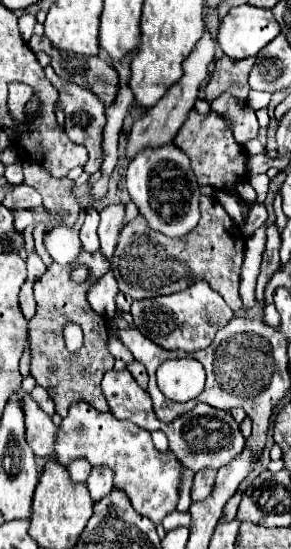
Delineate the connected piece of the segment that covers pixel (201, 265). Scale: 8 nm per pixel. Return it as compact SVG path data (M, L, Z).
M202 195L200 209L202 209L200 225L196 227L196 231L192 235L188 235L188 239L168 239L166 235L152 231L150 227L146 227L148 223L144 223L142 215L138 215L134 221L130 221L120 231L118 245L116 245L116 251L114 251L114 257L110 263L112 263L112 271L116 273L116 279L118 279L122 293L128 293L132 299L150 299L156 295L168 295L168 293L182 291L182 289L190 287L192 281L206 281L206 283L210 283L210 287L214 291L218 291L224 297L224 301L228 303L228 307L232 311L240 309L238 283L240 283L240 267L242 267L244 245L246 245L244 237L240 233L240 227L228 217L224 207L214 197Z

